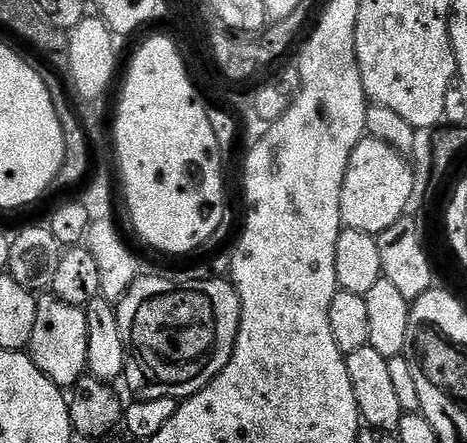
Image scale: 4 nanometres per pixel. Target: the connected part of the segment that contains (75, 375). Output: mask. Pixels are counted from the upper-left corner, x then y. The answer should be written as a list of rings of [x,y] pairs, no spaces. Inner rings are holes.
[[[43,293],[36,304],[36,324],[32,328],[28,353],[36,368],[40,368],[40,372],[48,376],[52,384],[64,392],[73,388],[88,374],[88,322],[85,309],[64,304],[64,300],[54,297],[53,293]]]

